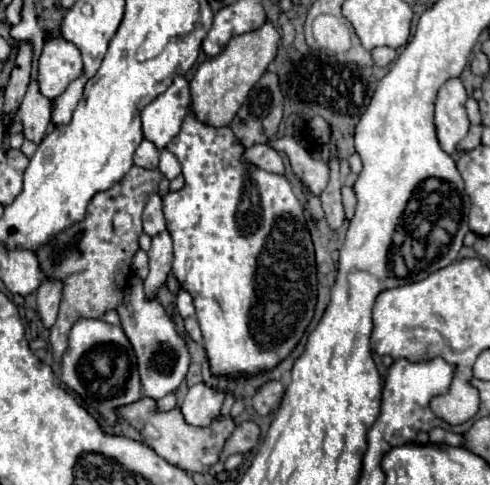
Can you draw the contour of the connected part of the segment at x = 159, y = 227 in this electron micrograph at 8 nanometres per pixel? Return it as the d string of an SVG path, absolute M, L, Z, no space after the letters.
M152 194L146 208L144 208L144 234L156 236L166 230L166 220L162 214L162 198Z

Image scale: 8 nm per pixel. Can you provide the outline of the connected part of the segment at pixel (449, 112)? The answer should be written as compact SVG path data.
M458 78L448 80L436 100L436 134L442 150L450 156L458 154L458 142L468 134L468 116L466 116L466 90Z

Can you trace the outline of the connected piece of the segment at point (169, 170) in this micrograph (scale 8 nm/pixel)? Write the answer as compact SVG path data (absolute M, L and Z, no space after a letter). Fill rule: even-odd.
M162 150L160 152L160 172L168 178L168 180L174 180L176 176L180 176L180 172L182 172L182 166L180 166L180 162L178 162L178 158L172 154L172 152L168 152L168 150Z

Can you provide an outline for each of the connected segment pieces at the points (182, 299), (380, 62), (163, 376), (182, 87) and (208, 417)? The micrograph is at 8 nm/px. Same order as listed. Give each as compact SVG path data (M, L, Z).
M180 290L178 300L176 300L176 308L178 308L178 312L180 312L180 316L184 320L194 316L194 304L192 304L192 298L190 298L190 294L186 290Z
M374 48L374 50L372 50L372 60L374 60L376 66L384 68L384 66L388 66L390 62L396 60L396 50L394 50L394 48Z
M132 276L128 292L124 296L124 304L118 308L118 314L122 318L122 328L128 340L132 342L136 358L138 358L142 394L152 400L160 400L166 394L174 392L188 372L190 354L186 350L182 336L176 332L174 322L166 316L166 310L162 308L162 304L158 304L156 300L148 300L144 296L144 286L140 278Z
M176 76L170 88L142 110L144 138L162 150L180 132L182 120L188 112L190 86L184 76Z
M204 384L192 386L180 406L180 412L184 416L184 420L190 426L208 426L220 412L224 402L224 394L218 390L212 390Z

